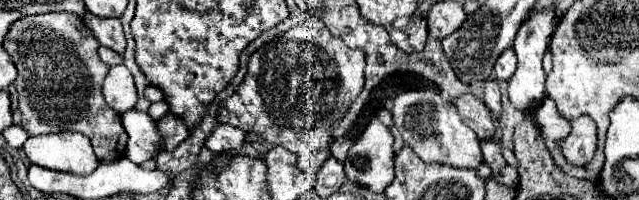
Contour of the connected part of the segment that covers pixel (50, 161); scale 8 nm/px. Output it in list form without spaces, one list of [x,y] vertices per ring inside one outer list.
[[[51,133],[29,137],[23,145],[23,151],[33,165],[71,175],[91,175],[99,165],[91,141],[83,137],[83,133]]]

